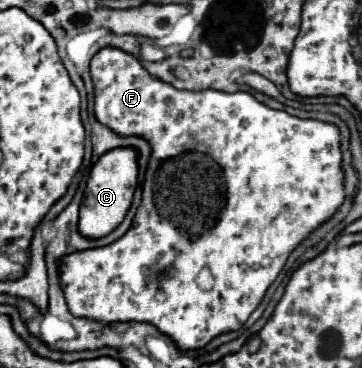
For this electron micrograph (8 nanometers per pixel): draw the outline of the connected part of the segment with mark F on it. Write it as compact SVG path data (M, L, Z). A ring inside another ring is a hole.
M101 48L93 60L91 60L91 78L95 84L95 106L97 106L97 120L105 126L109 126L115 134L121 136L143 136L151 142L151 164L148 165L144 186L147 190L142 190L143 198L153 198L153 190L167 190L167 196L159 196L159 206L155 206L155 200L151 204L151 200L143 200L143 212L139 212L135 216L135 220L127 230L125 236L121 236L117 242L103 246L103 248L89 248L89 250L79 250L79 252L71 252L59 258L59 286L65 294L67 306L71 310L73 316L81 316L81 318L93 318L105 324L111 322L119 322L119 320L137 320L137 322L151 322L159 328L159 332L167 334L173 342L177 342L177 348L181 350L197 350L203 348L207 344L207 340L229 332L229 330L237 330L241 328L249 314L259 306L265 290L273 284L273 280L277 278L277 274L281 272L281 268L285 266L289 254L293 252L293 248L305 240L321 222L325 222L327 218L333 216L333 212L343 204L345 198L345 190L343 190L343 172L341 172L341 150L339 150L339 130L333 124L327 122L319 122L319 120L301 120L295 118L287 112L281 110L271 110L265 104L257 102L255 96L251 96L249 92L235 92L235 94L227 94L227 92L219 92L219 90L207 90L207 92L187 92L187 90L177 90L171 84L153 78L139 62L139 58L135 58L133 54L119 50L119 48ZM203 268L209 268L211 276L213 276L213 286L209 290L203 290L197 284L197 276Z

